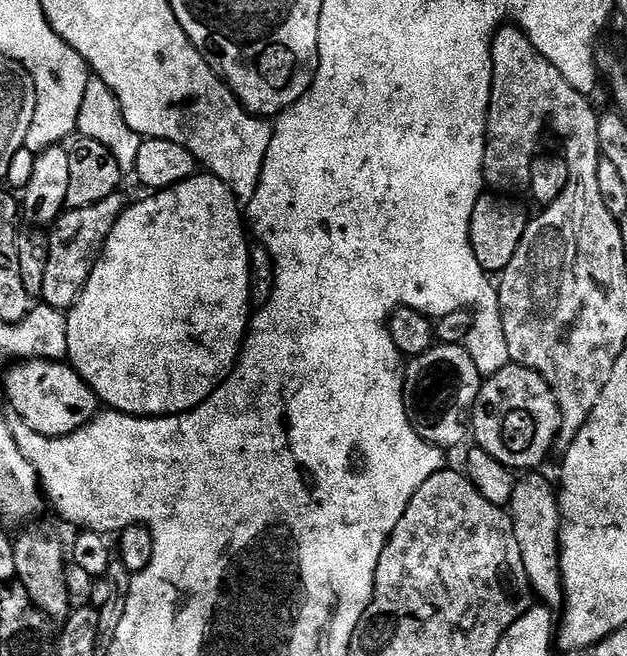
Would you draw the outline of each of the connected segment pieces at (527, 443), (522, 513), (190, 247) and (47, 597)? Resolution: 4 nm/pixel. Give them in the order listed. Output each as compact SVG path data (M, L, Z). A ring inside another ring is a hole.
M510 363L504 368L487 377L480 385L480 393L476 404L472 407L470 417L470 436L475 447L486 450L490 458L498 458L507 468L513 470L536 470L540 463L548 456L548 451L553 451L556 435L560 432L560 411L556 405L554 394L550 386L538 373L520 364Z
M540 474L521 475L514 486L510 505L514 538L518 538L518 550L522 550L522 566L526 566L526 578L532 587L533 597L543 607L560 610L565 605L564 580L560 577L560 501L553 481L551 484L546 477L536 475Z
M197 174L188 180L178 182L172 188L162 188L148 194L145 200L137 204L129 203L126 211L120 215L118 222L114 222L114 230L110 230L110 238L104 244L104 251L100 253L92 268L86 286L80 291L80 299L75 308L67 313L68 317L68 358L67 363L76 369L77 374L91 386L101 405L109 404L111 411L125 416L180 416L184 412L193 410L223 382L240 359L240 349L244 347L244 338L248 334L250 311L253 307L250 282L250 247L249 237L246 235L246 224L242 219L242 208L232 191L222 183L217 176L211 174ZM112 292L112 300L100 300Z
M35 524L25 527L21 531L25 532L20 537L15 537L16 580L25 597L31 600L32 605L43 612L49 621L63 622L68 619L70 611L66 590L66 544L56 537L54 529L47 528L44 524Z

